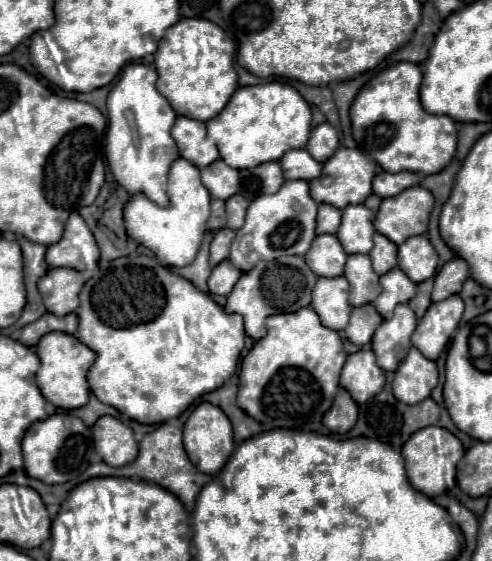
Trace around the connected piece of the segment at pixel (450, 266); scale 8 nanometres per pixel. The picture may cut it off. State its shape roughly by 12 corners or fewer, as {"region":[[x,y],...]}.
{"region":[[462,258],[448,260],[434,278],[432,302],[458,294],[468,278]]}

